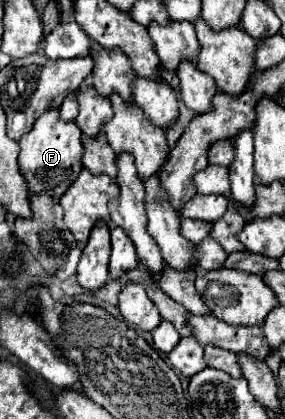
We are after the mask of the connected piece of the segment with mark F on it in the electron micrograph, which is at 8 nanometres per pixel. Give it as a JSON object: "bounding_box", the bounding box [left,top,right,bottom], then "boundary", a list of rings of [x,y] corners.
{"bounding_box":[18,92,82,198],"boundary":[[[70,92],[62,106],[60,106],[60,118],[58,118],[58,108],[48,110],[44,116],[36,120],[32,130],[20,138],[20,156],[18,156],[18,166],[20,172],[28,184],[28,190],[32,194],[46,192],[52,198],[60,198],[70,184],[76,180],[76,176],[82,170],[82,132],[80,128],[72,122],[78,114],[78,102],[74,92]]]}

